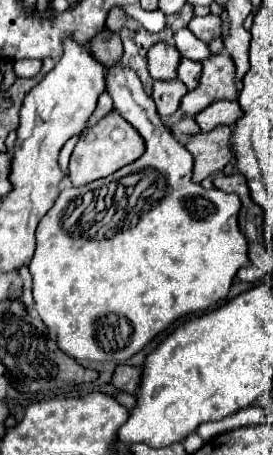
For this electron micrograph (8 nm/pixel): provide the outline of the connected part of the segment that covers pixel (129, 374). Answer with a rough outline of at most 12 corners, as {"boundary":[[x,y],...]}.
{"boundary":[[118,365],[112,385],[124,393],[136,393],[140,369]]}

